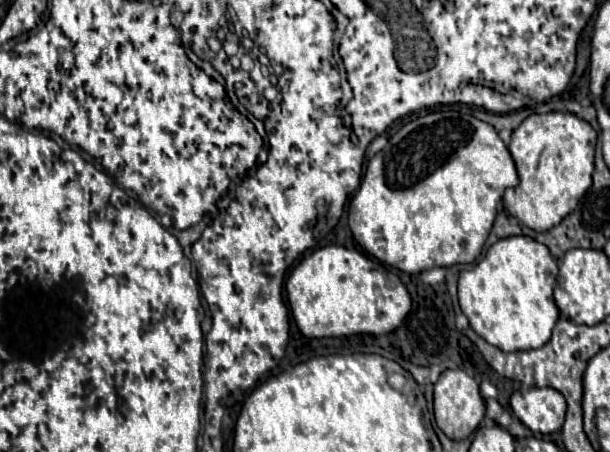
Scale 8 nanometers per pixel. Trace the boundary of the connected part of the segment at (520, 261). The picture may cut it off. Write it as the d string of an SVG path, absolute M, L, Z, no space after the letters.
M514 235L496 241L482 261L464 269L458 279L458 301L470 327L490 345L502 351L526 351L542 347L558 321L554 285L558 263L550 249L532 237Z

